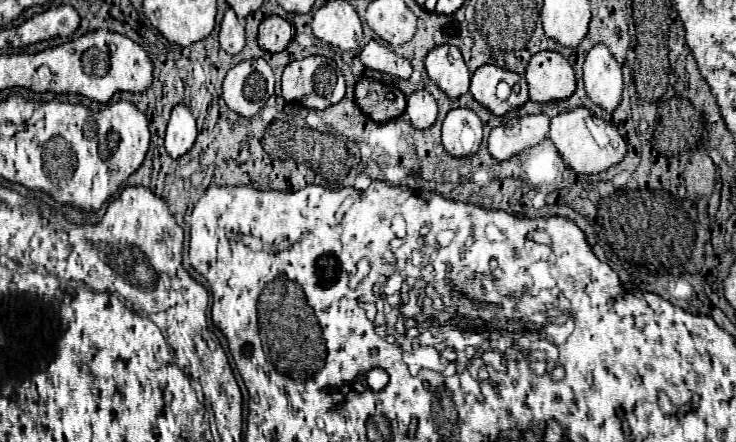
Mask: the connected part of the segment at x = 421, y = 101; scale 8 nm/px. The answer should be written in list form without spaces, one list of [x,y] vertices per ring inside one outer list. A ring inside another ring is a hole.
[[[422,88],[422,90],[416,90],[414,94],[408,96],[406,112],[410,116],[410,122],[416,128],[424,130],[434,124],[436,114],[438,114],[438,106],[436,106],[436,100],[430,96],[430,92],[426,88]]]

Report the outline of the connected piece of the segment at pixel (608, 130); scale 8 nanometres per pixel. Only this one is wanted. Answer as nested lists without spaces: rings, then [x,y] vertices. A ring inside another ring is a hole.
[[[574,108],[552,118],[548,138],[558,148],[562,160],[578,174],[598,174],[618,164],[626,156],[626,142],[614,126],[596,118],[588,108]]]

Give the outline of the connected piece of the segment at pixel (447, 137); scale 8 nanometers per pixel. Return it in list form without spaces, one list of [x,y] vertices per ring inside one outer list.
[[[454,108],[442,122],[442,144],[452,156],[472,156],[482,142],[482,122],[470,108]]]

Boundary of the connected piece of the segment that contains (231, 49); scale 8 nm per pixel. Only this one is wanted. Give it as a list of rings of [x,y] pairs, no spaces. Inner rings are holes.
[[[232,8],[226,10],[220,24],[220,48],[228,54],[238,54],[244,48],[244,26],[238,22]]]

